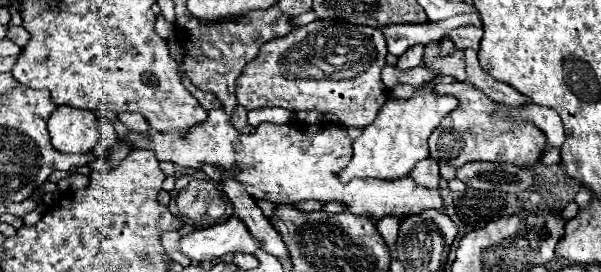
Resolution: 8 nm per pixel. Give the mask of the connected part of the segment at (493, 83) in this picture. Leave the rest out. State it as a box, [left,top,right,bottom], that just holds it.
[464,48,530,104]

